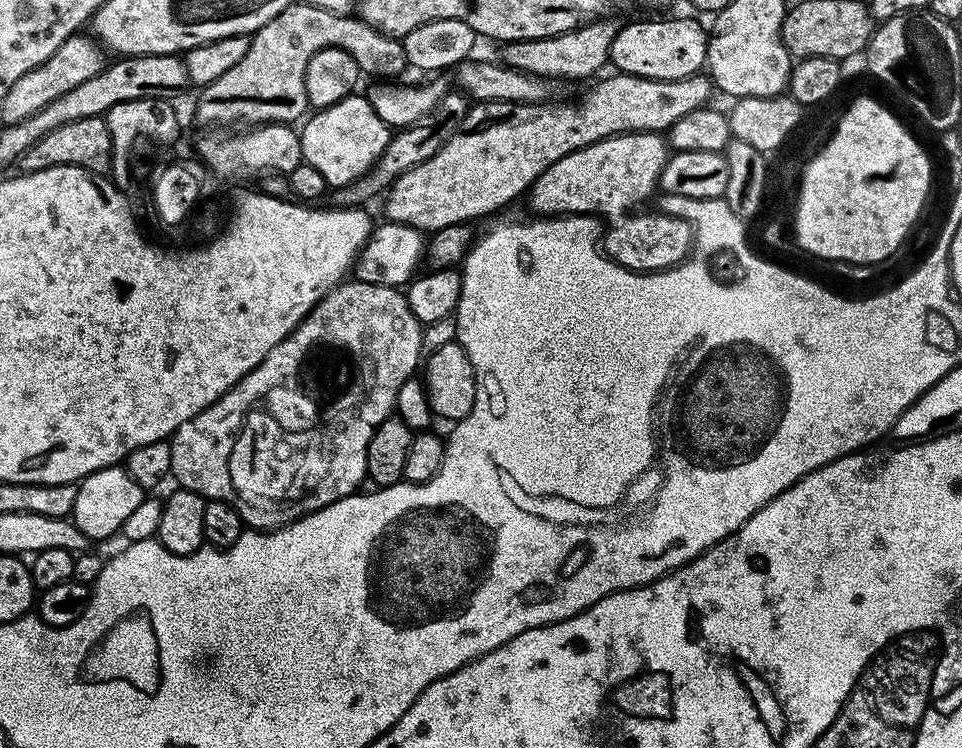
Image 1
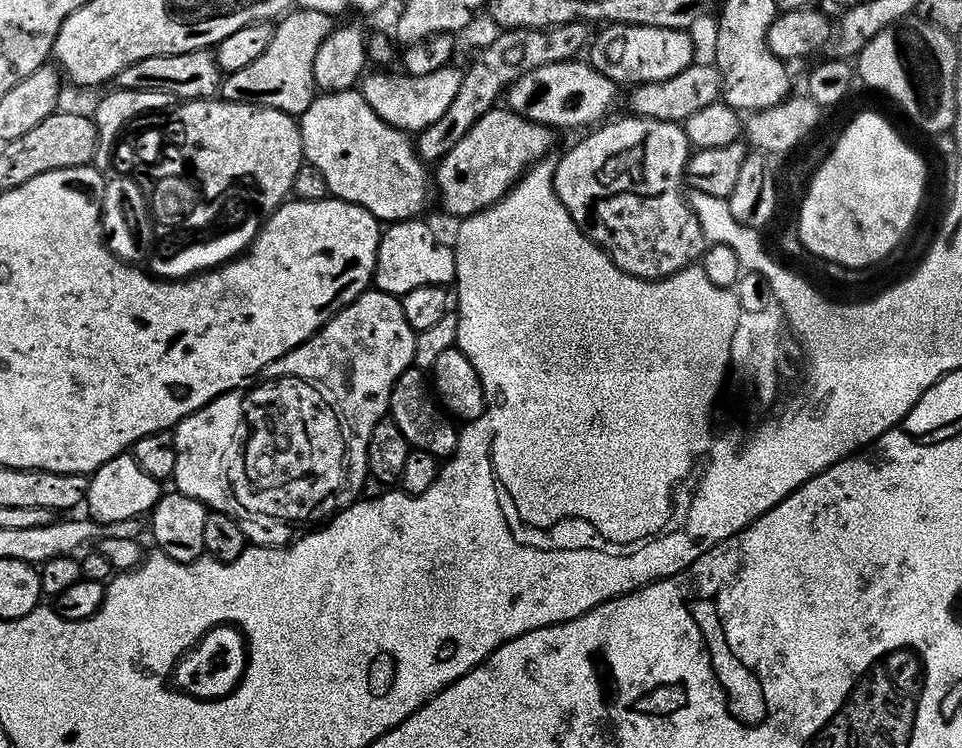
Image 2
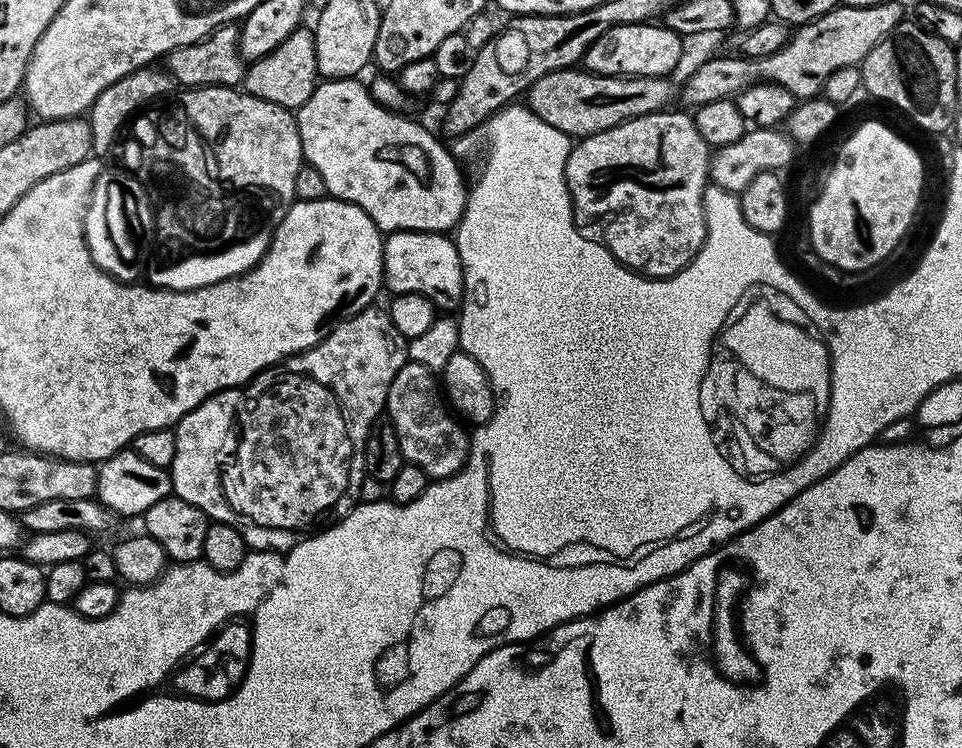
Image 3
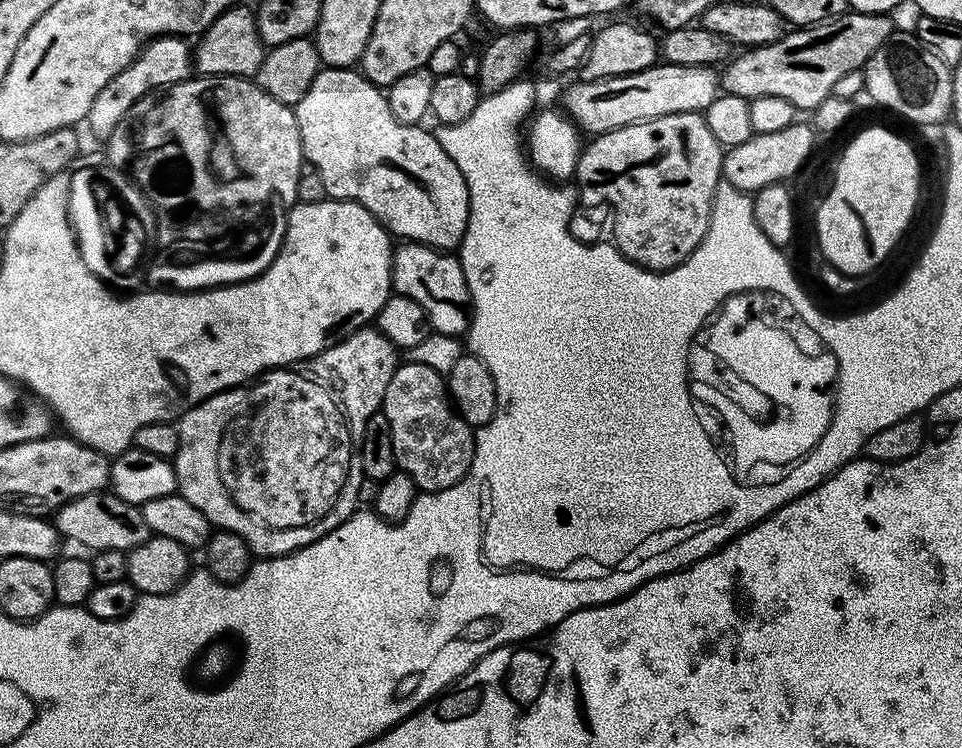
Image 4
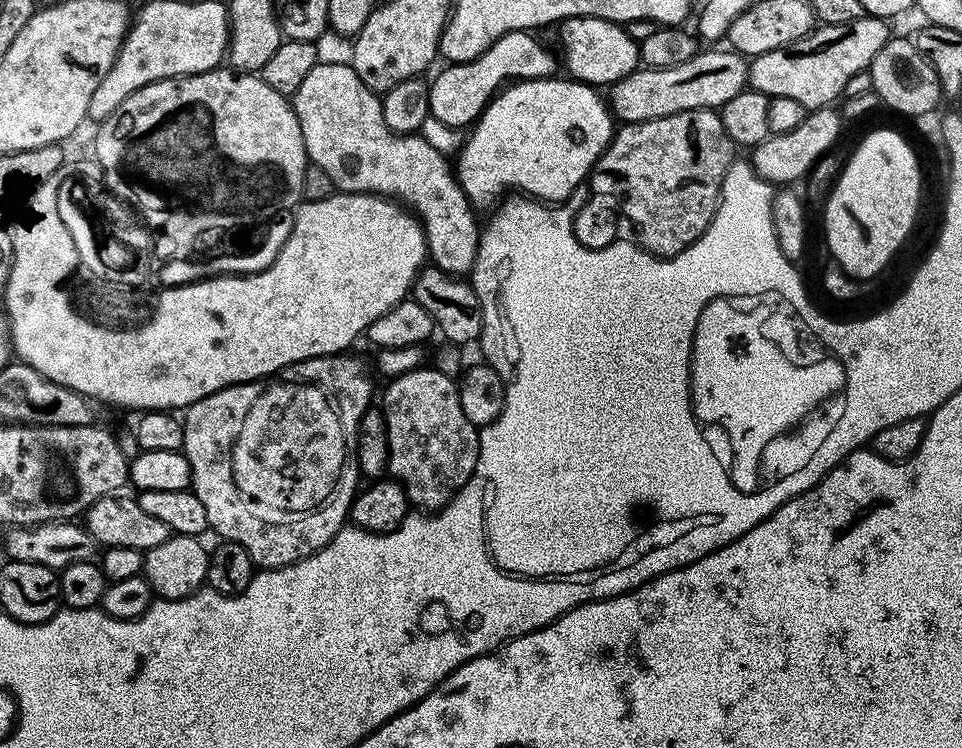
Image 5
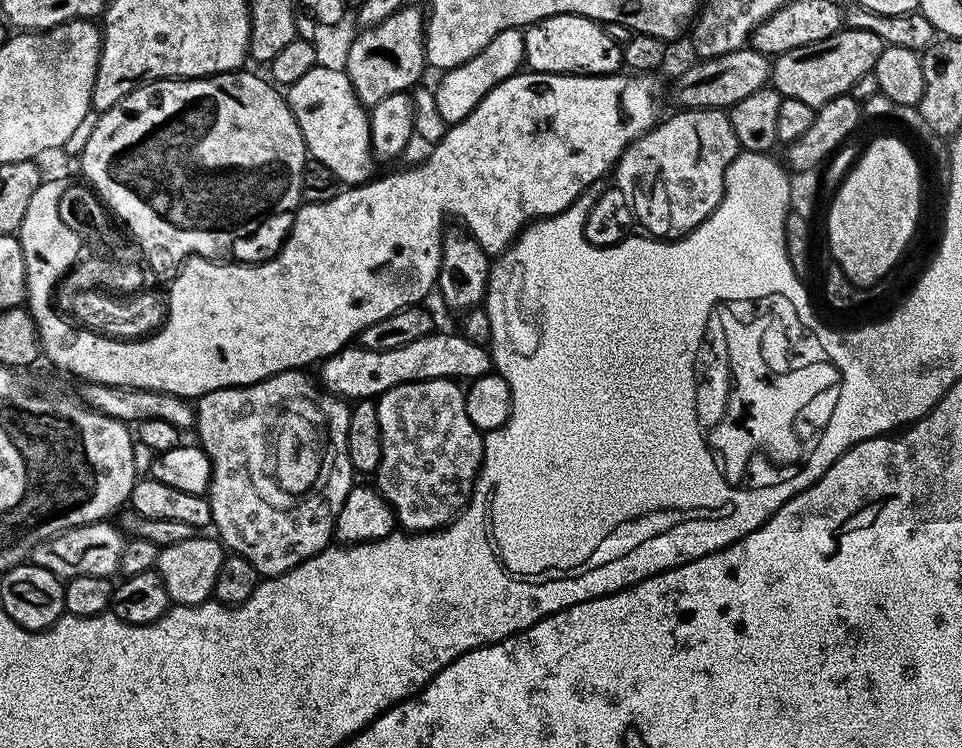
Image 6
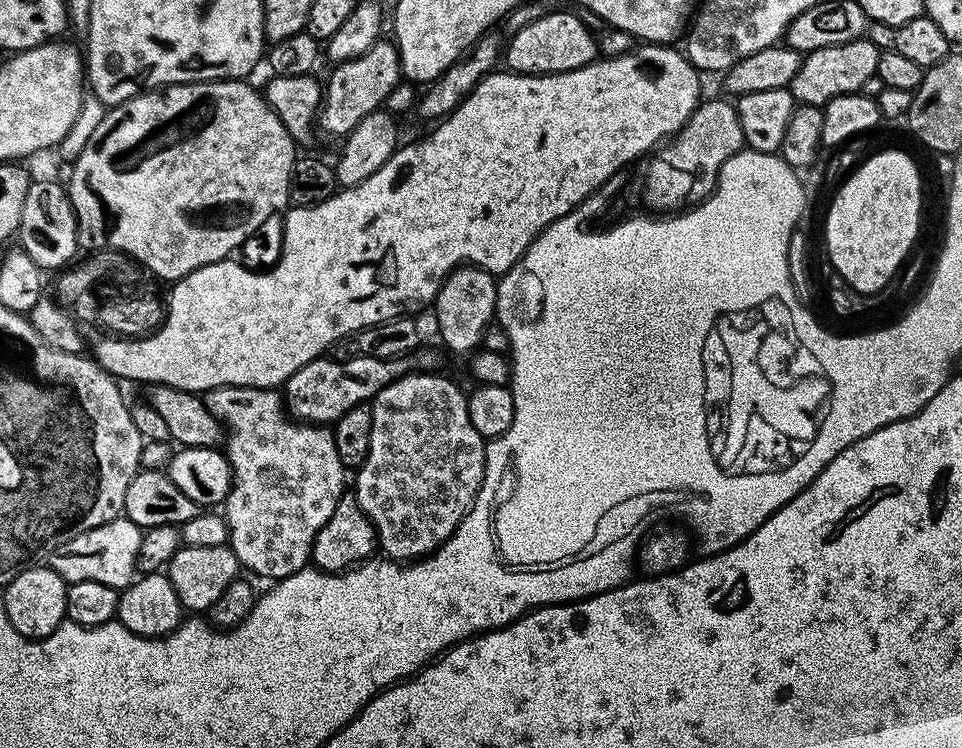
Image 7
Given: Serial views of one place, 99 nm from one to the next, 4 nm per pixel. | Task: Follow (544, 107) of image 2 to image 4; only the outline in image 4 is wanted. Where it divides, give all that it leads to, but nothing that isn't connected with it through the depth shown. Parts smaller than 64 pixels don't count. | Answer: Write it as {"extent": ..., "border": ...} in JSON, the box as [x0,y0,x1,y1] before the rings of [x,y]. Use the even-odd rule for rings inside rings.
{"extent":[562,62,721,134],"border":[[[657,62],[634,74],[601,80],[581,79],[580,84],[572,84],[565,90],[562,108],[577,128],[588,134],[599,134],[643,120],[662,118],[666,114],[703,113],[710,102],[721,95],[720,77],[721,73],[715,67]]]}

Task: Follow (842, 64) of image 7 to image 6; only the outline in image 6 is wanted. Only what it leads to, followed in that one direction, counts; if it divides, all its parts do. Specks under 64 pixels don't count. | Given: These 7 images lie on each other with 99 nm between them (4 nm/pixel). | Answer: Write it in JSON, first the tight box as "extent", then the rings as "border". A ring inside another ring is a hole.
{"extent":[771,27,886,109],"border":[[[843,27],[838,34],[830,34],[830,38],[822,38],[822,42],[810,42],[810,46],[798,46],[798,50],[786,50],[781,56],[771,61],[771,87],[780,93],[781,97],[798,98],[798,102],[806,102],[806,106],[818,109],[834,98],[848,94],[856,82],[867,72],[875,69],[878,54],[886,47],[884,40],[878,34],[870,34],[870,30]]]}

